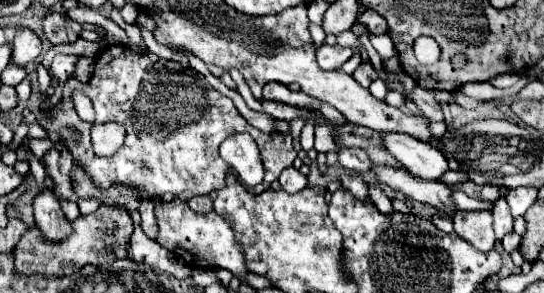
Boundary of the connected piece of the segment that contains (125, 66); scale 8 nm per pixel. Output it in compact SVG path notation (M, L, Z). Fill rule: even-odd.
M122 45L106 47L96 59L86 91L90 91L90 99L96 109L94 123L84 123L76 115L72 101L66 97L62 97L50 111L40 111L38 123L46 131L64 133L62 141L66 149L72 151L74 161L82 165L86 175L100 191L108 191L114 185L124 185L136 189L140 199L158 197L166 201L188 201L196 195L210 195L212 191L224 189L228 169L218 155L218 147L232 133L250 133L260 147L266 177L262 185L258 185L258 193L266 191L270 183L278 179L286 167L292 167L296 159L292 137L288 133L268 135L258 131L238 113L232 99L218 93L200 73L186 69L176 61L158 59L158 55L150 51L134 53ZM116 113L128 113L128 137L122 149L112 157L96 157L90 145L90 129L98 123L116 121ZM66 127L82 131L80 147L72 143Z

